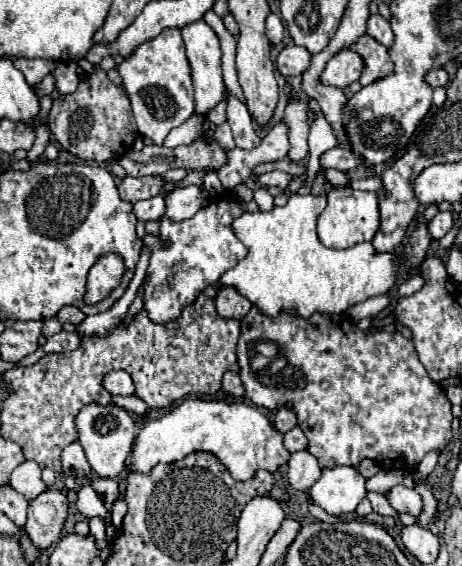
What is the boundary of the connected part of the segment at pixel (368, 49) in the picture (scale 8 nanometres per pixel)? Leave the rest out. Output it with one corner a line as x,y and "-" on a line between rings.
360,36
354,44
348,46
348,50
360,54
360,58
364,60
364,70
360,76
362,86
372,84
376,78
384,78
384,74
392,72
392,62
388,62
388,50
372,36

